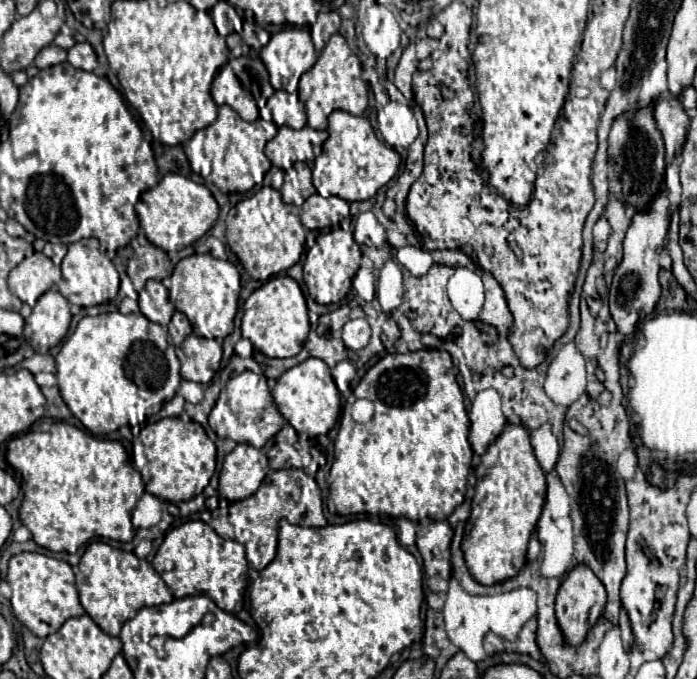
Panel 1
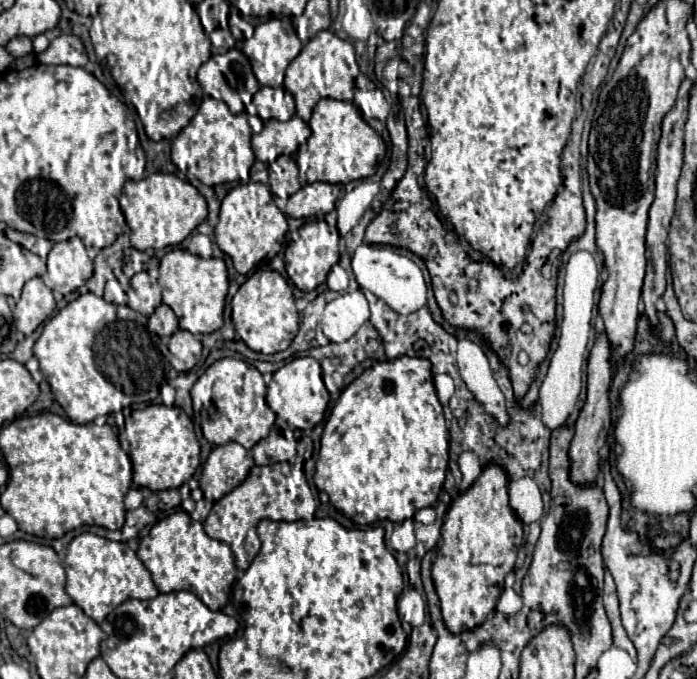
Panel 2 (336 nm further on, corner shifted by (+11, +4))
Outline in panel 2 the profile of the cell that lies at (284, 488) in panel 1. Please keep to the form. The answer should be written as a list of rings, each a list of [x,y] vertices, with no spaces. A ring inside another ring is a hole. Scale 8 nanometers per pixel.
[[[287,462],[267,466],[255,465],[248,479],[232,489],[232,493],[224,495],[214,503],[208,519],[204,521],[204,531],[226,545],[230,545],[236,565],[240,569],[248,569],[252,559],[260,551],[260,539],[256,535],[256,527],[262,519],[270,521],[298,521],[312,519],[316,511],[316,503],[303,470],[296,471]]]

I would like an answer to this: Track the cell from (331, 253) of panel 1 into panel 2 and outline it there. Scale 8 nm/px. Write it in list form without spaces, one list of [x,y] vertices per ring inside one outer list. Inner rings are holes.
[[[316,219],[312,223],[306,223],[298,229],[298,239],[290,241],[286,247],[286,273],[290,281],[300,289],[300,291],[312,291],[320,283],[326,281],[328,271],[338,263],[338,233],[332,233],[328,223],[324,219]]]

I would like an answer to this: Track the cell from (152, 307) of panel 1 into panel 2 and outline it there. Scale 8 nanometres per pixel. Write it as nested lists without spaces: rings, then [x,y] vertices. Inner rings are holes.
[[[138,273],[130,281],[130,307],[136,311],[150,315],[162,301],[160,301],[160,287],[148,277],[148,273]]]

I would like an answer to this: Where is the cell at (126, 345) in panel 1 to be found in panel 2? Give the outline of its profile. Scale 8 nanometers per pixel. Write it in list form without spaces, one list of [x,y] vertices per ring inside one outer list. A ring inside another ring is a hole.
[[[94,293],[80,295],[46,321],[42,335],[34,343],[34,355],[40,363],[42,375],[52,387],[54,399],[74,423],[90,423],[100,415],[122,411],[132,403],[154,401],[164,381],[164,363],[148,335],[148,317],[126,305],[106,303]]]

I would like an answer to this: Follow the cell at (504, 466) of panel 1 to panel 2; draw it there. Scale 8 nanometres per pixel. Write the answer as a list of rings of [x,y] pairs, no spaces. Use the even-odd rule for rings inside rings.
[[[488,465],[478,481],[452,501],[432,565],[444,625],[450,633],[470,631],[488,619],[504,591],[504,577],[516,563],[522,537],[524,527],[508,505],[508,477],[502,467]]]

